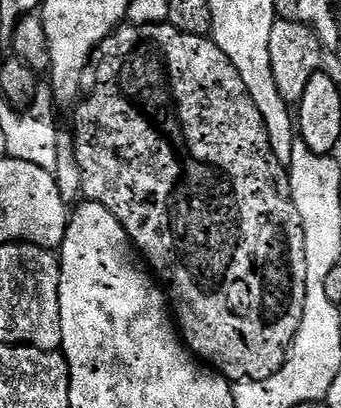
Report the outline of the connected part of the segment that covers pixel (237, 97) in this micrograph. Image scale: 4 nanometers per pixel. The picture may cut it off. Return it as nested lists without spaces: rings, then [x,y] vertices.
[[[124,22],[103,39],[97,49],[97,56],[100,60],[99,65],[98,60],[94,65],[95,85],[88,96],[86,93],[78,101],[74,109],[75,157],[81,170],[82,195],[87,200],[105,206],[113,218],[121,222],[146,267],[166,289],[169,307],[183,343],[202,363],[210,366],[220,376],[226,376],[231,382],[273,378],[273,374],[277,374],[277,370],[281,370],[287,361],[291,343],[297,338],[297,330],[305,314],[305,230],[301,226],[301,214],[297,214],[297,206],[291,197],[288,169],[273,154],[261,110],[257,110],[253,98],[249,98],[249,90],[245,90],[245,82],[241,82],[237,66],[225,58],[214,40],[207,36],[185,34],[170,22],[149,26]]]

